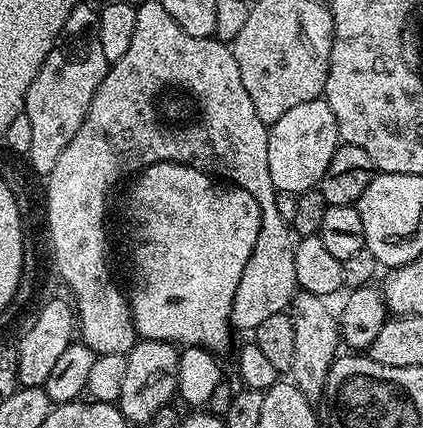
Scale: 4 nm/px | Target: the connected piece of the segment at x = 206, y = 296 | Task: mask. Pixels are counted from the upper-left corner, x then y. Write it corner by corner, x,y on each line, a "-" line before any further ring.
155,162
153,166
147,166
139,171
131,179
132,187
128,190
128,206
132,209
132,218
136,221
136,227
132,234
140,238
140,243
132,250
132,266
136,269
136,279
132,282
132,294
130,290
130,309
132,311
132,323
137,335
141,339
162,340
170,342
177,347
201,346
203,350
221,352
228,346
228,341
234,335
232,325
232,305
234,304
234,292
238,292
238,280
242,280
242,268
246,268
246,260
250,260
250,252
254,252
254,244
260,235
260,209
258,200
250,196
241,186
225,184
217,180
213,175
203,174
198,168
187,166
181,162

